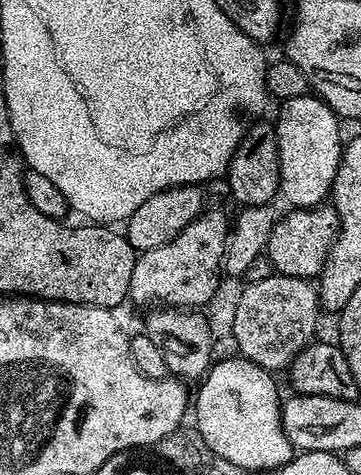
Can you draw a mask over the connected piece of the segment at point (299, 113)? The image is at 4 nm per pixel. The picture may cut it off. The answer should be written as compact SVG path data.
M311 93L280 102L278 108L280 115L274 118L274 125L280 161L279 197L285 198L289 207L309 210L311 206L321 205L332 193L342 149L339 134L342 122L323 98Z

